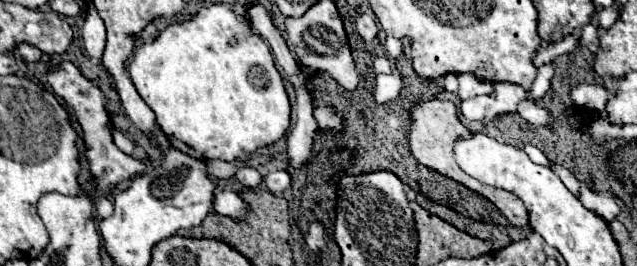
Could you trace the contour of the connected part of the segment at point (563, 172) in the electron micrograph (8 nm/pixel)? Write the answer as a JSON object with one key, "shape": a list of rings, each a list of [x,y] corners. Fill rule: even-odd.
{"shape":[[[551,163],[549,167],[551,167],[551,169],[555,171],[555,175],[569,187],[569,191],[571,191],[573,195],[579,195],[579,181],[575,179],[575,175],[573,175],[569,169],[565,169],[565,167],[557,165],[557,163]]]}

